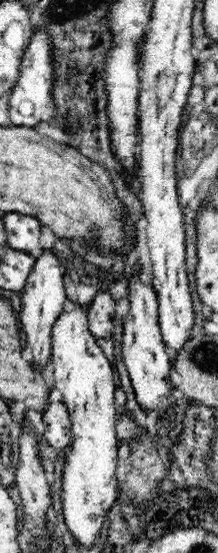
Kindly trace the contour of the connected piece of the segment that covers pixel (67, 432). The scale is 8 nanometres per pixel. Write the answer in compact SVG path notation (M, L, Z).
M53 387L49 393L50 403L42 415L44 433L47 443L58 451L67 447L74 440L71 429L70 415L63 402L60 391Z

